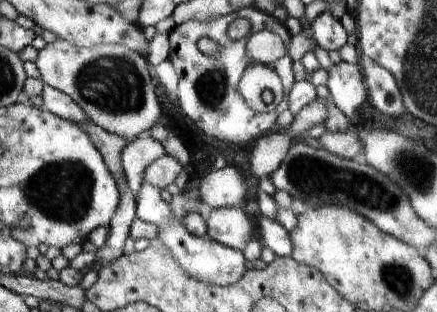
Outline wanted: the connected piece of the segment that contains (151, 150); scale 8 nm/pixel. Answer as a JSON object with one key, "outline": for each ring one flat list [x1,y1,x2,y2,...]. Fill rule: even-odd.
{"outline":[[149,135,137,138,122,151,122,168,134,198,144,182,145,170,161,156,167,155,160,141]]}

